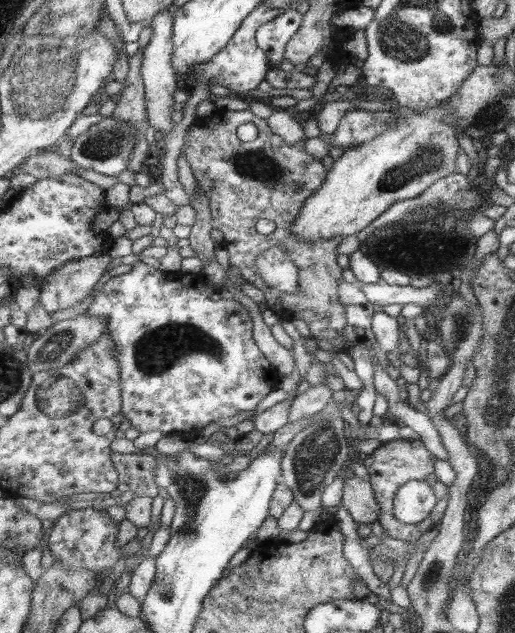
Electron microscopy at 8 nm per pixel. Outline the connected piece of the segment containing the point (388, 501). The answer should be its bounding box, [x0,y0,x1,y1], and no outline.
[362,438,451,543]

